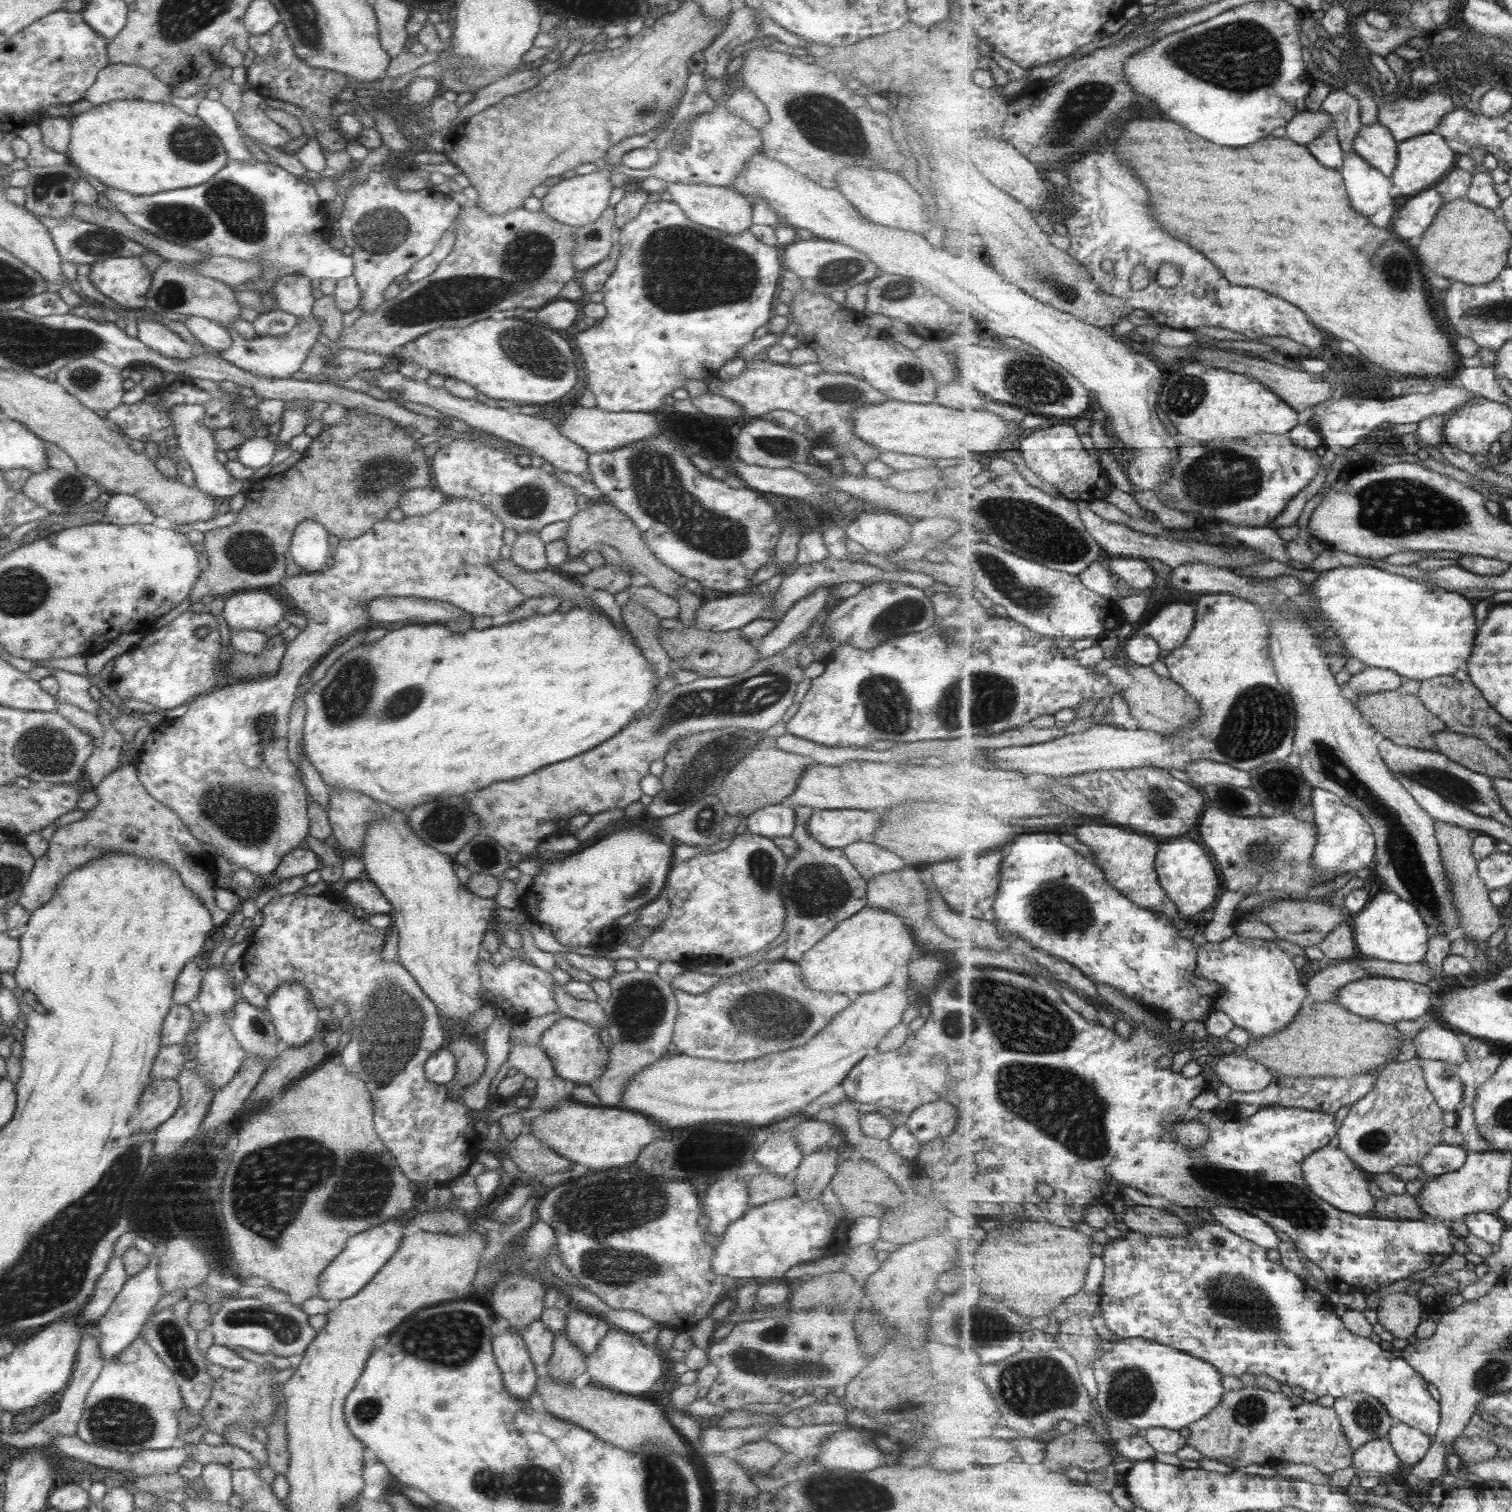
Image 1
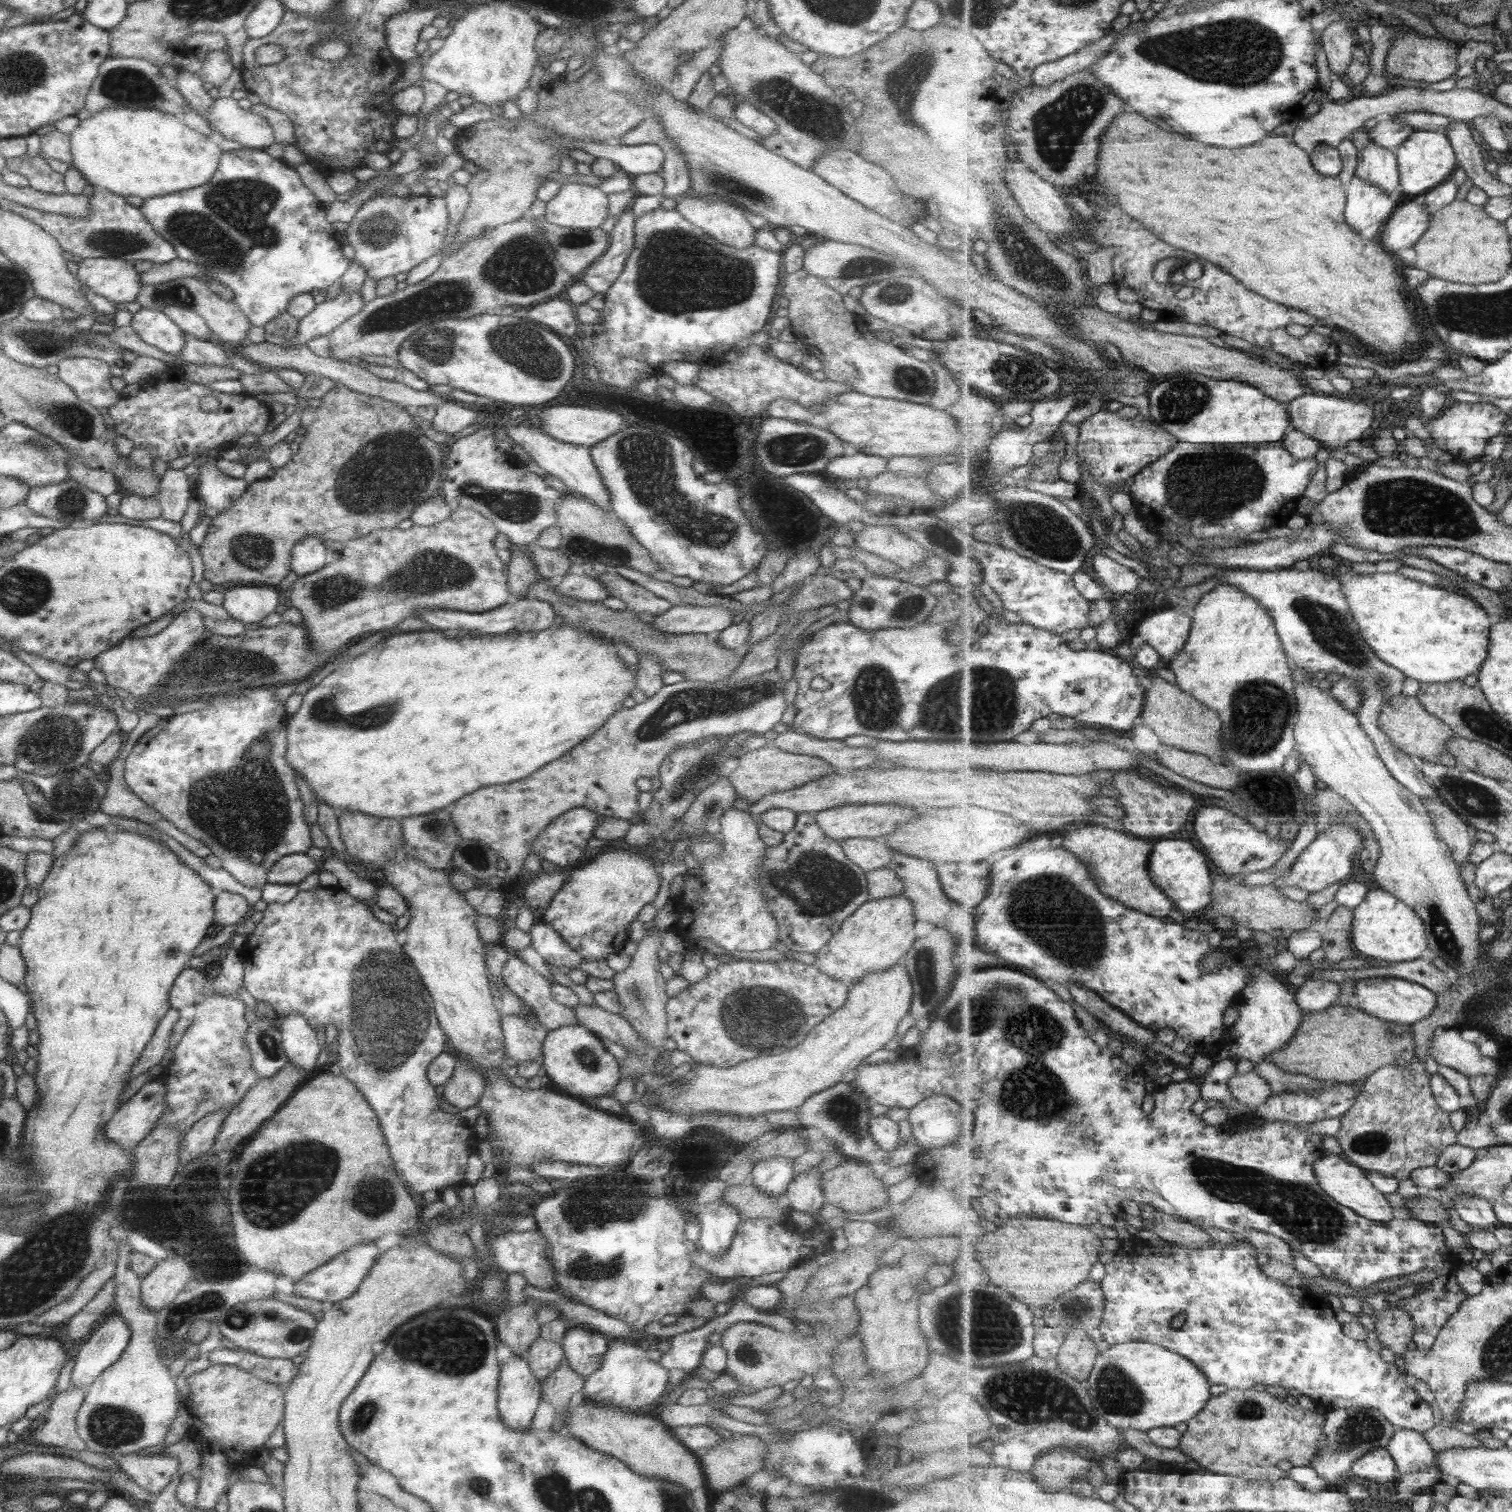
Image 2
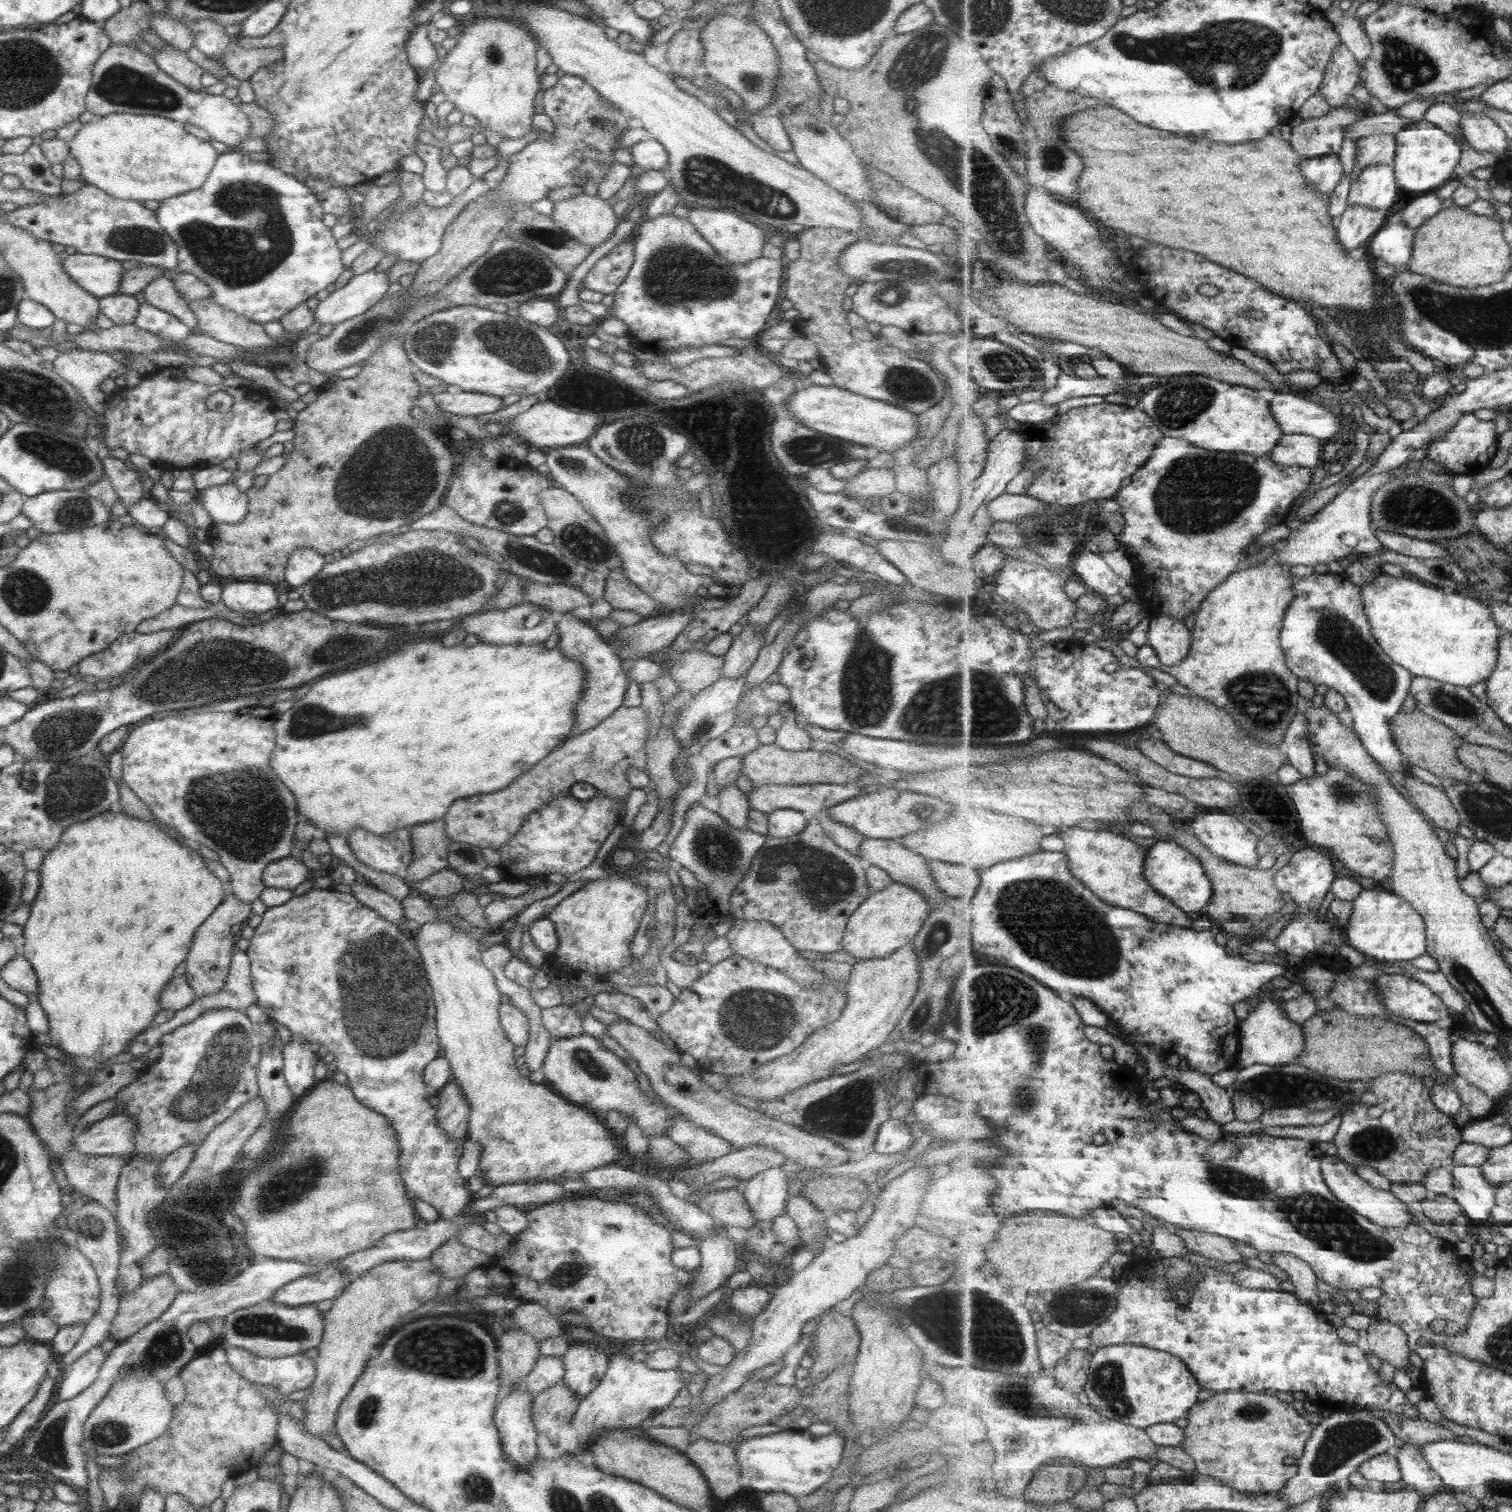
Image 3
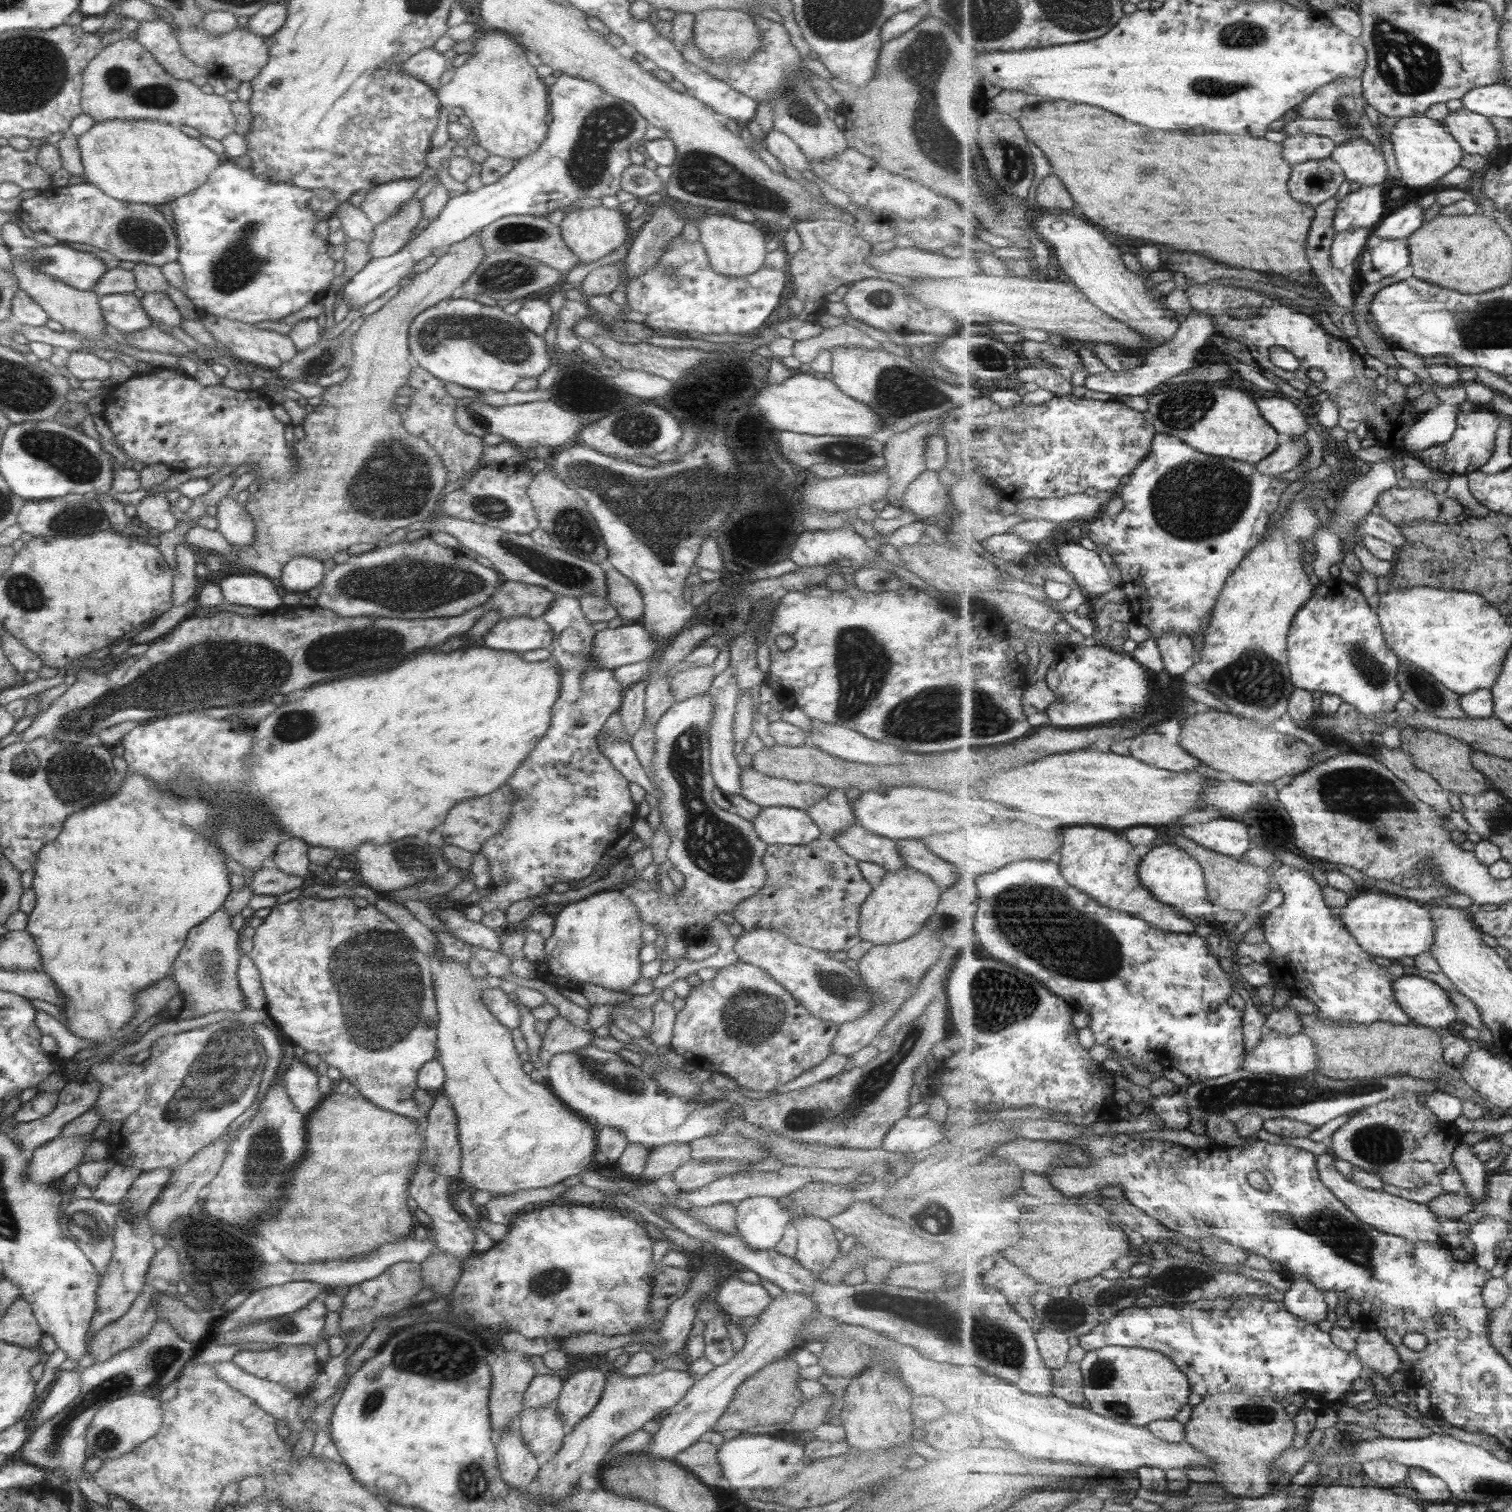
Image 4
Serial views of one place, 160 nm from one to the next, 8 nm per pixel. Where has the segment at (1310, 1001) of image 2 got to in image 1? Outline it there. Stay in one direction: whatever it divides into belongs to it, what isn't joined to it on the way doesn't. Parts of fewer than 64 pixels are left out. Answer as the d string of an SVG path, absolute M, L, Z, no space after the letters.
M1341 963L1329 965L1310 979L1306 980L1306 987L1314 1002L1334 1002L1338 997L1338 990L1350 982L1371 977L1372 974L1361 965Z

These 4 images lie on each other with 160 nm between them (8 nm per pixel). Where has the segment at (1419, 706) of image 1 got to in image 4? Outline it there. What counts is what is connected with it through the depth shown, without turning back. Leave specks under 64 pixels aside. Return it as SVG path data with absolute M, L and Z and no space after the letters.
M1414 726L1401 729L1400 740L1400 748L1412 756L1417 768L1430 772L1447 792L1479 796L1490 789L1495 789L1496 784L1489 780L1486 774L1475 768L1474 761L1471 760L1474 749L1470 744L1448 734L1419 730Z

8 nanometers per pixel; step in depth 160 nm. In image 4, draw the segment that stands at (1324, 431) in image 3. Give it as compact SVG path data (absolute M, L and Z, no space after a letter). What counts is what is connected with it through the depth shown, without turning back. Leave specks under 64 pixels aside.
M1273 396L1260 398L1257 403L1263 418L1281 434L1291 437L1303 436L1307 432L1309 416L1295 405L1294 399Z

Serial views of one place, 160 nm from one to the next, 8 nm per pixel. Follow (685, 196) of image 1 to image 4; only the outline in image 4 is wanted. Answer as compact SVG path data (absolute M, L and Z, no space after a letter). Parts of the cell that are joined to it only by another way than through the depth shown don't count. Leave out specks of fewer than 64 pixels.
M718 213L707 215L699 223L696 223L699 233L698 242L704 250L709 266L723 276L747 276L757 272L763 267L765 243L767 235L763 235L752 223L746 223L735 219L733 216L720 215Z

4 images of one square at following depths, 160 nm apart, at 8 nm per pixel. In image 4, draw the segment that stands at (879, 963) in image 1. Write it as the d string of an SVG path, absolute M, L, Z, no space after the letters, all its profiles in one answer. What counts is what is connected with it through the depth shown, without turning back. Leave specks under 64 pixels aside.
M909 868L885 871L879 884L869 891L860 904L857 936L871 944L893 944L914 936L933 914L941 889L928 877Z

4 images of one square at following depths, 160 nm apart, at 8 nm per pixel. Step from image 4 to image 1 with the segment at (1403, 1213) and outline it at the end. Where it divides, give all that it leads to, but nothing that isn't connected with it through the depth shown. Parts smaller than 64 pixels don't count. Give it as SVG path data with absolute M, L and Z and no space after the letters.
M1326 1146L1303 1161L1303 1174L1313 1193L1318 1194L1335 1208L1351 1214L1374 1216L1376 1198L1369 1190L1369 1178L1365 1171L1340 1146Z

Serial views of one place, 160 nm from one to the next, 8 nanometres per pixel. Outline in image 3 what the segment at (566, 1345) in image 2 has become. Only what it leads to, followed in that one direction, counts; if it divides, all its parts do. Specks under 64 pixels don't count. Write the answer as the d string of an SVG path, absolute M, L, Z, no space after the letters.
M567 1346L567 1351L560 1357L564 1368L562 1383L574 1392L577 1400L587 1396L599 1384L606 1371L607 1353L601 1347Z

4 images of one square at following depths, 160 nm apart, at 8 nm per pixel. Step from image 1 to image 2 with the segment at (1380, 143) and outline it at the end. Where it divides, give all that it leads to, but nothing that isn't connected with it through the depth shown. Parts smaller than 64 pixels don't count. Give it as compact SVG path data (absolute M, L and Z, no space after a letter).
M1370 141L1370 143L1358 154L1356 176L1372 182L1372 184L1382 188L1382 191L1387 194L1393 194L1393 192L1397 190L1397 186L1401 184L1397 151L1387 150L1383 148L1381 144Z

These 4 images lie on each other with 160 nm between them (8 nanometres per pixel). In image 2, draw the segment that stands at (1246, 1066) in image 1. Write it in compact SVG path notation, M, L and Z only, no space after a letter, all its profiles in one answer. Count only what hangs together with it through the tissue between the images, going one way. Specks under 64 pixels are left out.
M1255 1070L1246 1074L1234 1074L1228 1083L1233 1096L1241 1104L1251 1108L1251 1113L1255 1113L1261 1103L1267 1102L1273 1096L1267 1080L1264 1080Z

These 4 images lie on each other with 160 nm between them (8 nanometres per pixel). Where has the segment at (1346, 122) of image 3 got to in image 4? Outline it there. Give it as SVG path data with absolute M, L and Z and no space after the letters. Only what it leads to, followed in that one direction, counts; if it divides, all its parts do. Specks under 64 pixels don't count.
M1313 133L1287 136L1281 143L1283 156L1293 167L1309 160L1330 158L1339 145L1332 138Z

